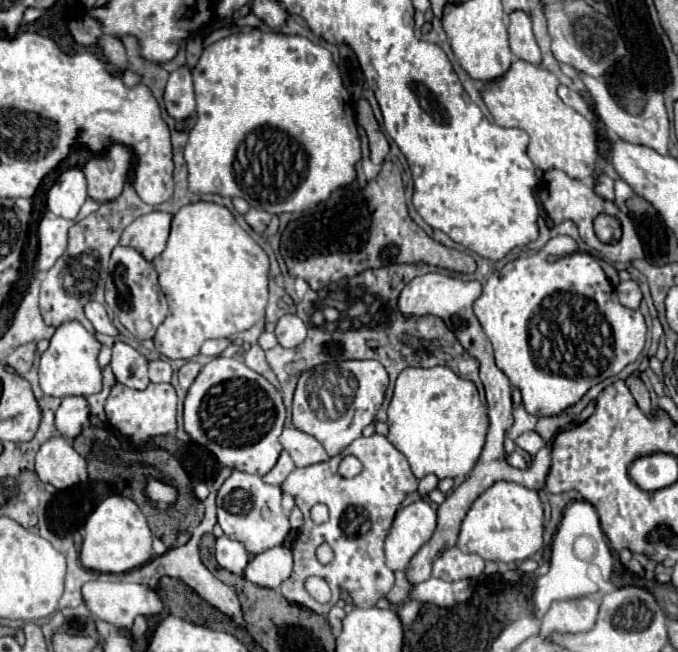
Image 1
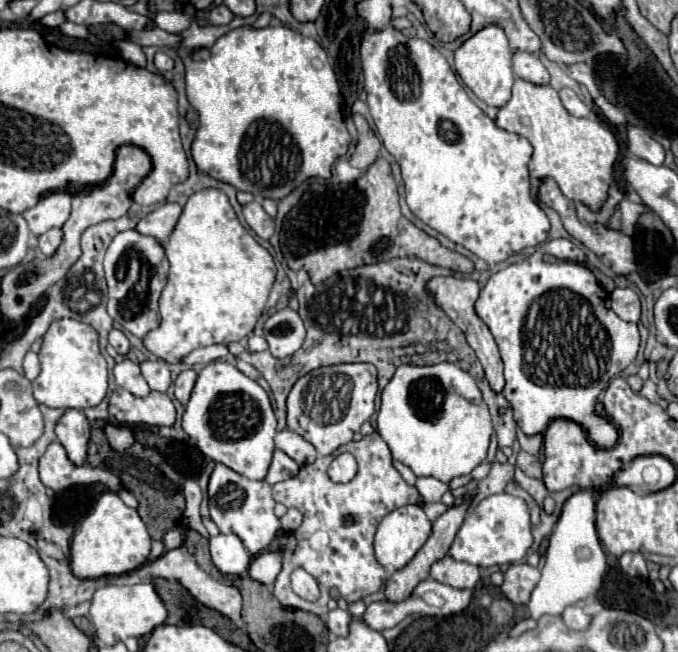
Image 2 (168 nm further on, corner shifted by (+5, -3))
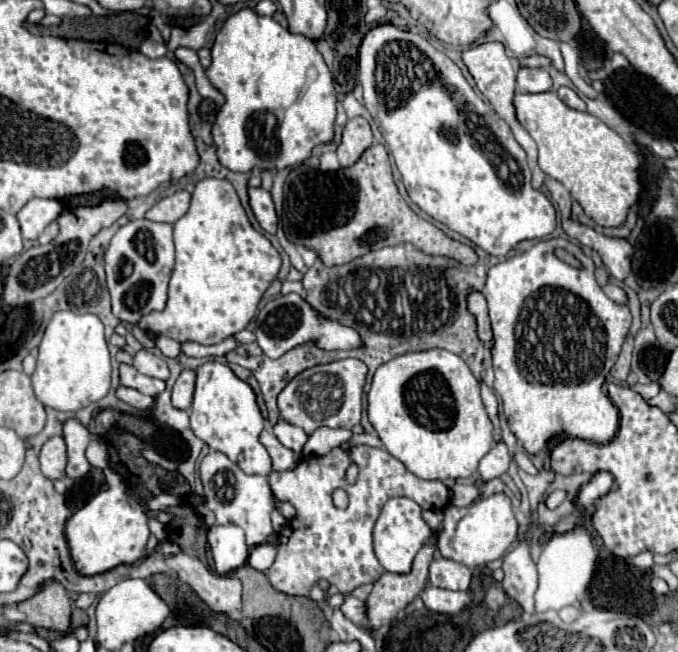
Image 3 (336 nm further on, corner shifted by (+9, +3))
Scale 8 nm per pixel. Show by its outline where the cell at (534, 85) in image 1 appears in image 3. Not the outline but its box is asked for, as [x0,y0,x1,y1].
[514,91,642,227]

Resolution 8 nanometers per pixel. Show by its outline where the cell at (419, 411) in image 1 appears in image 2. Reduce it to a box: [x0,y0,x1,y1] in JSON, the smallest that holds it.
[376,363,494,483]

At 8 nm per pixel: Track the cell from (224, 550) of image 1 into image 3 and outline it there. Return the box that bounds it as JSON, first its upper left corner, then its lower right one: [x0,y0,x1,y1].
[208,525,248,575]

